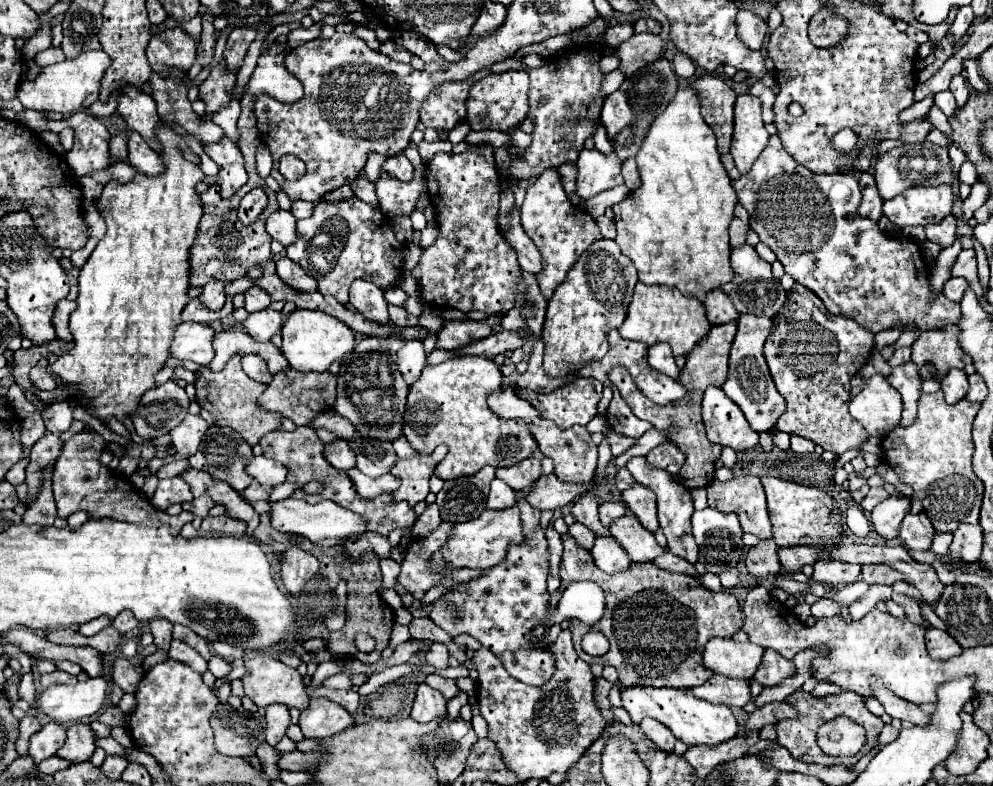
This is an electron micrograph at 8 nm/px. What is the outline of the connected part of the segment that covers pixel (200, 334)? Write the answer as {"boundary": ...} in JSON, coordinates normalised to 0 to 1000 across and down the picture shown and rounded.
{"boundary":[[[182,410],[176,417],[176,430],[172,435],[172,453],[178,458],[192,458],[198,463],[210,463],[215,458],[215,417],[208,412]]]}

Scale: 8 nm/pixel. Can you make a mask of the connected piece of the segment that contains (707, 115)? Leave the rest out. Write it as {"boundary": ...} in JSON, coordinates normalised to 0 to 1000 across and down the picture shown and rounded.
{"boundary":[[[706,97],[698,109],[706,125],[706,145],[722,173],[724,196],[732,196],[738,173],[740,117],[724,97]]]}

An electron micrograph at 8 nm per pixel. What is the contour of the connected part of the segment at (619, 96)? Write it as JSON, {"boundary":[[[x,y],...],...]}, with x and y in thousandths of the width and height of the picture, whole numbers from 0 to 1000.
{"boundary":[[[666,74],[654,81],[652,87],[646,87],[644,92],[629,99],[627,107],[609,125],[609,132],[605,140],[605,158],[609,160],[611,176],[625,204],[639,198],[639,193],[644,191],[644,183],[648,181],[648,173],[652,170],[656,150],[660,150],[674,132],[676,122],[680,122],[682,109],[684,109],[682,94],[676,89],[674,79]]]}

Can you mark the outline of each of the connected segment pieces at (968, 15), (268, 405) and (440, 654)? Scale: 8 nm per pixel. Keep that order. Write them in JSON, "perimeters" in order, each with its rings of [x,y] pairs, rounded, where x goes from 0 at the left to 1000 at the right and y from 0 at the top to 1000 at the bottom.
{"perimeters":[[[[968,8],[968,10],[966,10],[966,18],[964,18],[964,23],[962,23],[962,28],[960,28],[958,36],[956,36],[956,43],[960,43],[962,53],[966,53],[966,51],[974,43],[976,33],[980,31],[980,25],[982,25],[980,10],[978,10],[978,8]]],[[[289,468],[275,478],[275,486],[269,489],[269,496],[261,504],[259,517],[267,524],[279,524],[287,532],[293,532],[299,542],[305,542],[311,539],[317,527],[333,519],[333,514],[337,511],[337,491],[339,483],[331,473],[297,473],[295,468]]],[[[444,817],[434,819],[434,824],[430,830],[430,845],[434,845],[440,852],[446,852],[446,850],[452,850],[450,837],[452,837],[452,827],[448,819],[444,819]]]]}

